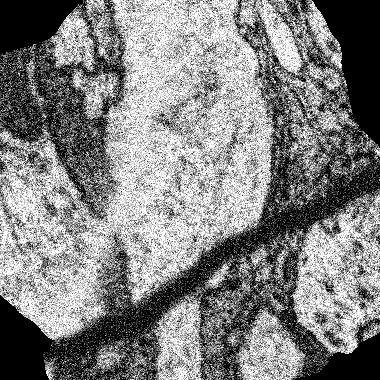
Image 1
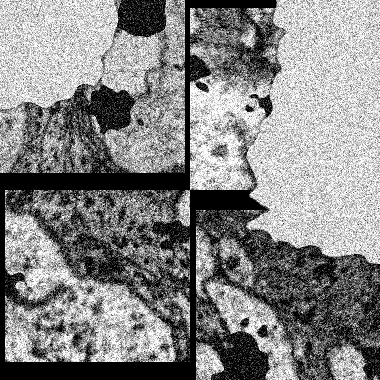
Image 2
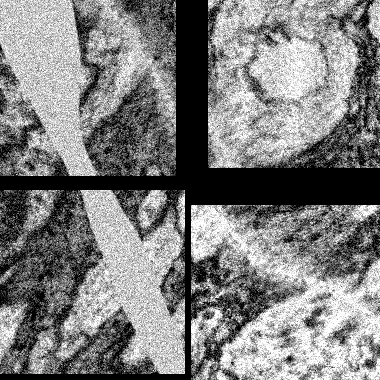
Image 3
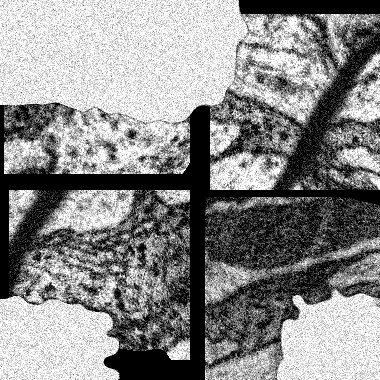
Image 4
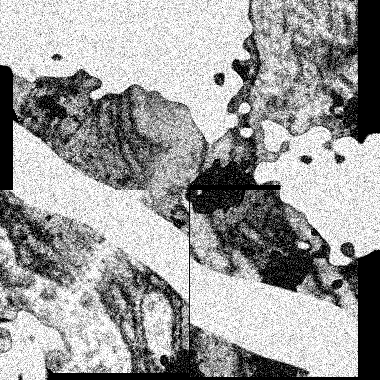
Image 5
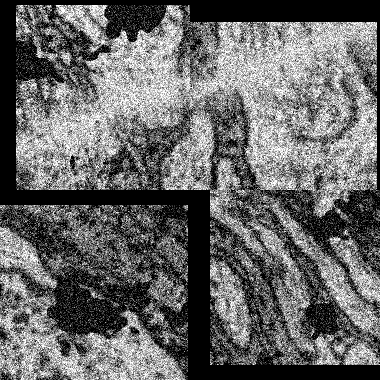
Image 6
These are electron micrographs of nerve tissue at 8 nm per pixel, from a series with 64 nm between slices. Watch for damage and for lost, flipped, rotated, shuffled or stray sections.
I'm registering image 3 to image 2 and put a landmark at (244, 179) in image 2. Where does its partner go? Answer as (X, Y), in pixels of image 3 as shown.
(128, 140)

